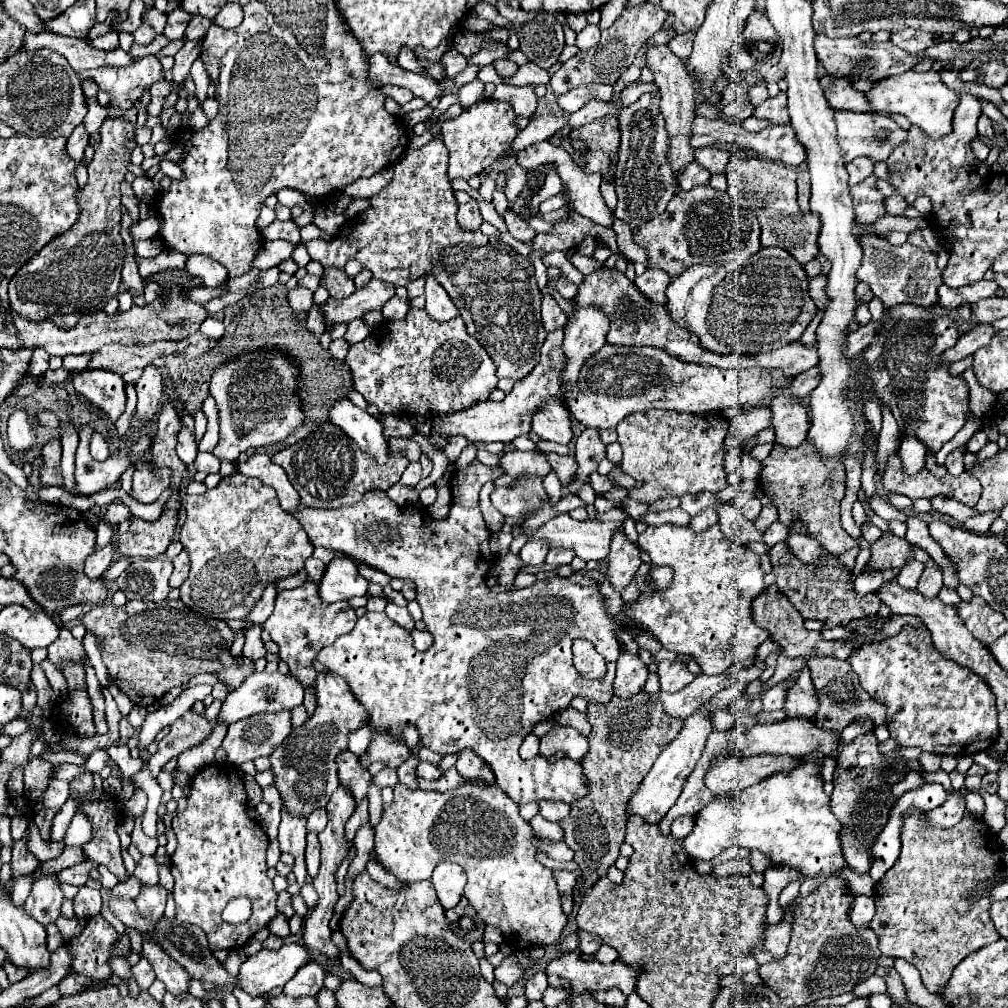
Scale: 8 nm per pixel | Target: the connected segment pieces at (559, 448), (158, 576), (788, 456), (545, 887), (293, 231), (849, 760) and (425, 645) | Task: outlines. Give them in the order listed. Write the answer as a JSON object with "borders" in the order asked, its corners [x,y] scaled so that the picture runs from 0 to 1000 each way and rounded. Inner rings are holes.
{"borders":[[[[537,437],[532,439],[532,445],[541,449],[551,448],[556,451],[564,451],[564,444],[563,442],[549,438]]],[[[136,555],[116,572],[116,582],[126,594],[162,596],[168,588],[170,566],[168,555]]],[[[797,438],[797,441],[789,445],[767,441],[763,453],[757,455],[755,461],[757,469],[753,473],[753,483],[757,485],[757,489],[769,495],[769,501],[773,505],[773,517],[777,521],[795,515],[797,521],[805,527],[805,531],[824,551],[834,551],[840,545],[850,543],[850,537],[840,531],[840,527],[834,523],[832,517],[832,499],[838,493],[836,461],[832,459],[818,461],[803,438]],[[820,473],[824,473],[824,477],[820,477]]],[[[402,779],[392,781],[392,795],[386,803],[380,805],[378,816],[372,822],[372,844],[378,858],[390,866],[398,874],[420,874],[428,870],[432,856],[447,854],[461,862],[463,866],[463,886],[465,898],[473,904],[479,916],[493,920],[501,936],[507,941],[519,943],[525,939],[543,939],[549,938],[561,916],[563,910],[557,904],[557,890],[551,882],[549,864],[543,862],[533,854],[537,842],[531,838],[531,824],[527,822],[525,814],[515,809],[513,799],[495,783],[493,779],[485,781],[471,781],[459,779],[441,787],[436,785],[408,785]]],[[[291,217],[287,219],[271,219],[267,225],[263,225],[261,229],[261,235],[265,239],[271,239],[271,237],[283,237],[283,239],[289,239],[289,241],[297,241],[299,235],[297,235],[297,225]]],[[[866,727],[852,729],[844,739],[836,743],[830,753],[824,787],[824,807],[834,814],[832,834],[836,842],[836,852],[850,868],[862,868],[864,838],[868,838],[868,830],[872,830],[876,818],[880,818],[880,811],[890,795],[884,787],[886,779],[882,777],[882,771],[896,769],[898,761],[898,753],[876,751],[876,747],[872,745],[872,735]]],[[[410,624],[410,626],[408,626],[408,630],[410,630],[410,638],[412,638],[412,642],[414,642],[416,646],[426,644],[426,642],[428,642],[428,638],[430,638],[430,632],[428,632],[424,626]]]]}

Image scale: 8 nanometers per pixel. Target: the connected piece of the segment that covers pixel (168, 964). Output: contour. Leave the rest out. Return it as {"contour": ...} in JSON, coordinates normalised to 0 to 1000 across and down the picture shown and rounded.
{"contour":[[[146,932],[142,936],[142,949],[146,949],[150,953],[156,971],[160,971],[164,975],[168,985],[172,985],[176,989],[188,987],[188,975],[189,975],[188,965],[178,955],[174,955],[156,936]]]}

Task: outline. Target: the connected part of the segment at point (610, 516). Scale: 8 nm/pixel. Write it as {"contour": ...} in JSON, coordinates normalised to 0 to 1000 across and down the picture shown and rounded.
{"contour":[[[609,503],[606,506],[604,506],[603,508],[600,508],[598,510],[592,509],[591,515],[594,517],[605,517],[605,516],[620,517],[622,512],[623,512],[623,510],[620,507],[618,507],[617,505],[615,505],[613,503]]]}

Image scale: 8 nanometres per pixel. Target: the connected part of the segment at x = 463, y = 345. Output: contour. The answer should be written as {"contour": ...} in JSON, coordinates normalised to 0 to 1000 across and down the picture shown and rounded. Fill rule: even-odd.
{"contour":[[[412,305],[400,318],[386,318],[380,332],[374,324],[362,338],[348,342],[342,358],[348,364],[352,386],[382,412],[416,410],[428,414],[455,408],[473,398],[483,398],[495,378],[489,356],[461,328],[457,314],[436,320],[422,307]]]}

